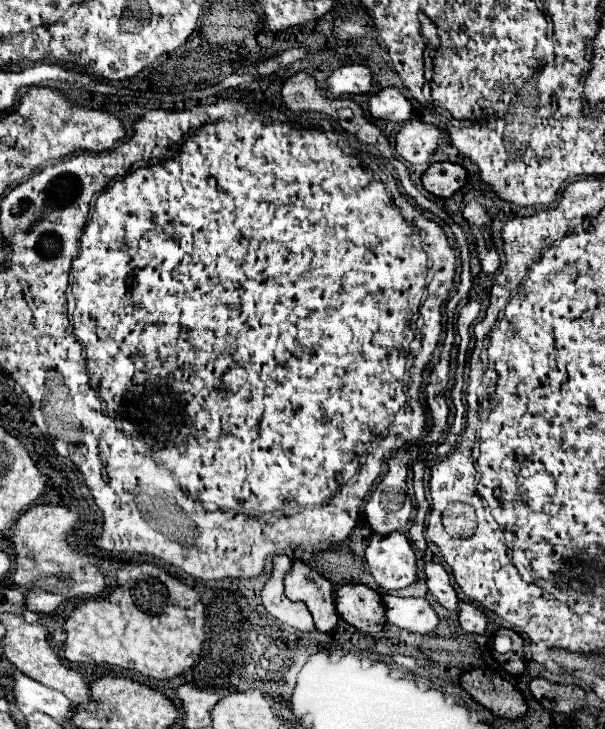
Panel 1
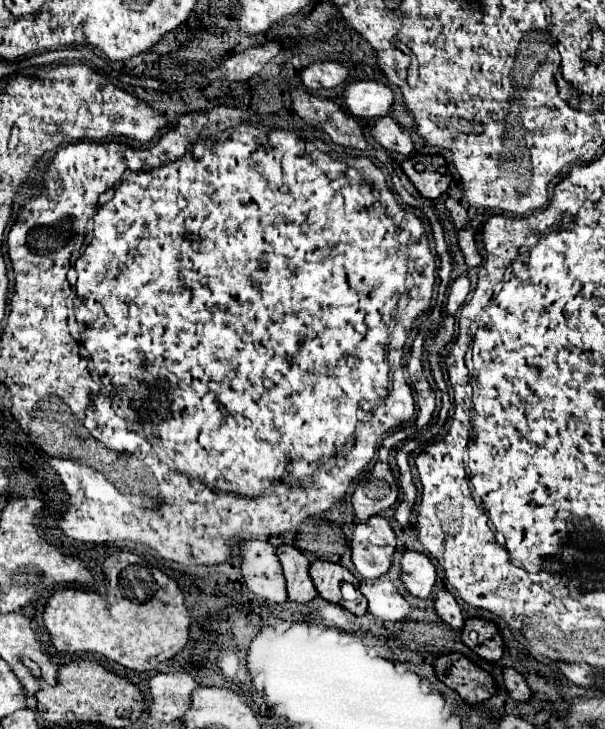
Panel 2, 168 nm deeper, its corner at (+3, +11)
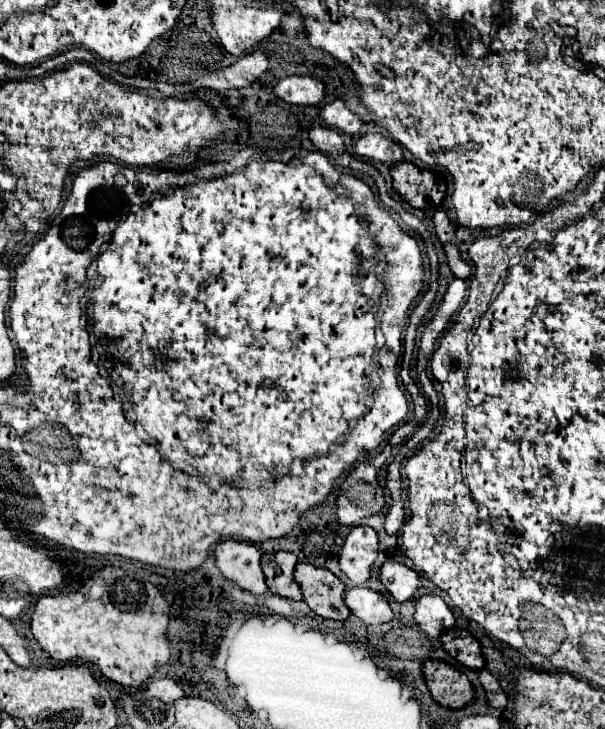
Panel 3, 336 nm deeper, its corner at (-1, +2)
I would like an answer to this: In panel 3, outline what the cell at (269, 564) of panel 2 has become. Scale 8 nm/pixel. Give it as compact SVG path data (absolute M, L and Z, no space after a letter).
M224 540L216 546L214 558L216 568L240 588L260 596L268 590L264 582L264 574L260 570L260 556L262 552L250 542L238 540Z

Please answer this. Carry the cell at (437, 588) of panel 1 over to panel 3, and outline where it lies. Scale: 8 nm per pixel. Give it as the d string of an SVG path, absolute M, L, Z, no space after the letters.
M386 560L380 566L380 582L386 586L386 590L396 602L406 602L418 590L420 578L406 564L396 560Z

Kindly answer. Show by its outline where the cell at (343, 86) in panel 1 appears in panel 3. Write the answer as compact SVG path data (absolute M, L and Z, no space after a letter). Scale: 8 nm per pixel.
M288 76L274 86L272 94L286 104L316 106L324 98L324 84L310 76Z

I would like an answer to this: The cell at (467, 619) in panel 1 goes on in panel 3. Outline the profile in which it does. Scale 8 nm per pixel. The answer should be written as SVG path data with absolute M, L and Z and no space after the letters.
M420 596L416 598L416 610L414 610L414 622L432 638L438 638L442 630L448 630L454 626L454 614L446 606L446 602L440 596Z

